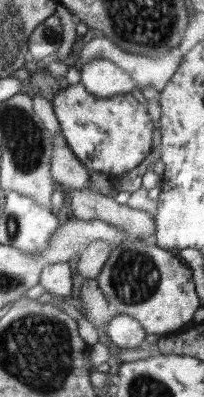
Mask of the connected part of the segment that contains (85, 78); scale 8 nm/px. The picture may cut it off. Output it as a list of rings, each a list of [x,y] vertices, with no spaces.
[[[103,58],[84,63],[80,72],[81,84],[87,88],[87,92],[99,98],[131,93],[137,86],[127,72]]]

